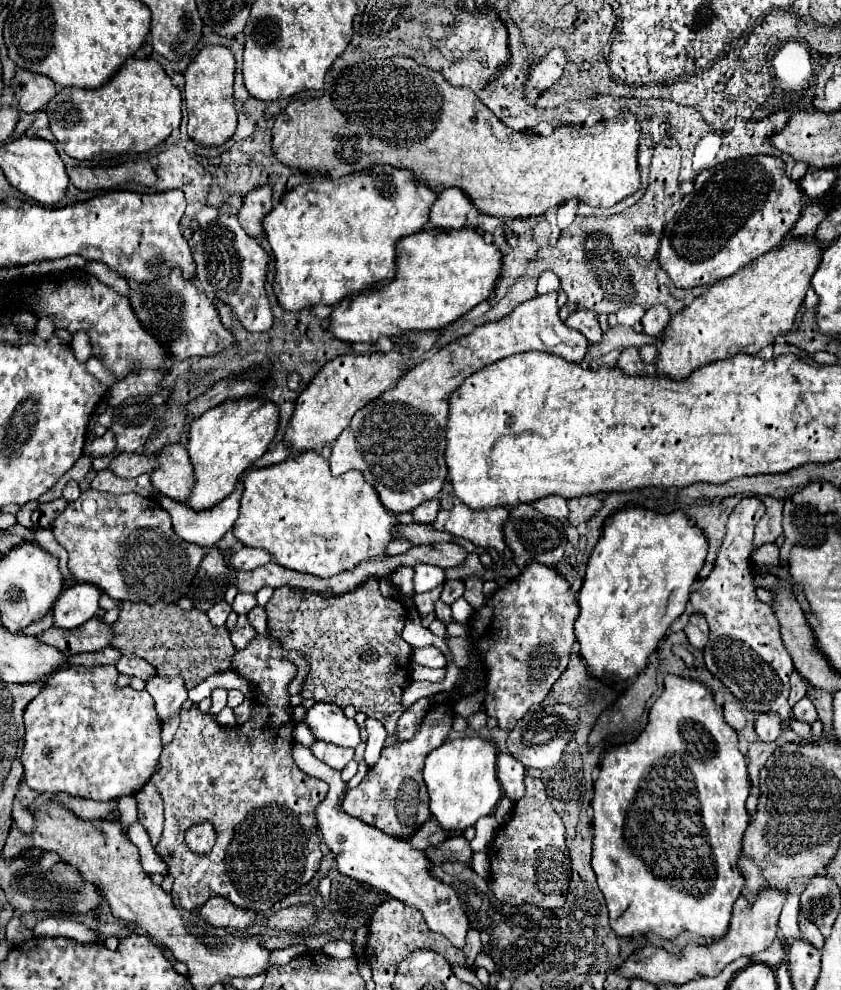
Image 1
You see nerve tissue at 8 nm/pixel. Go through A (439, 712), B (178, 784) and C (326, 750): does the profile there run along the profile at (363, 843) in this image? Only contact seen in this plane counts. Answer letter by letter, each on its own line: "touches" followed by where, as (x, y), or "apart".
A: touches (371, 825)
B: touches (314, 776)
C: touches (323, 760)

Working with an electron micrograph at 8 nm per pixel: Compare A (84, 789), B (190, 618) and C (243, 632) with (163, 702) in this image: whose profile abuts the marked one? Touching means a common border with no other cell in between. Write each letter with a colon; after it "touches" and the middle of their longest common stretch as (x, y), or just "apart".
A: touches (153, 703)
B: touches (175, 676)
C: apart

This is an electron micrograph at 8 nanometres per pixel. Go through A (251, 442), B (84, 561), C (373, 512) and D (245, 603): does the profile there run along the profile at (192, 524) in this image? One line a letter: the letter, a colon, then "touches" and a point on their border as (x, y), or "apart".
A: touches (213, 506)
B: touches (175, 531)
C: touches (239, 504)
D: apart

